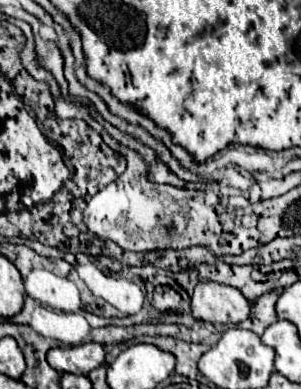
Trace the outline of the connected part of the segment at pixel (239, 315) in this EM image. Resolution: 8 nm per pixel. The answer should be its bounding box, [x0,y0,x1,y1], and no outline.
[192,281,250,323]

